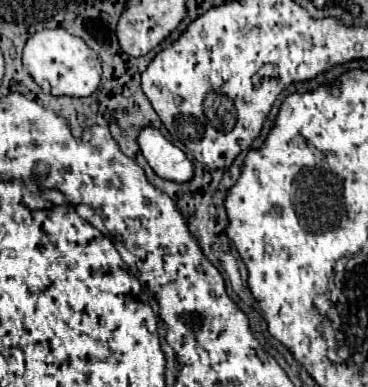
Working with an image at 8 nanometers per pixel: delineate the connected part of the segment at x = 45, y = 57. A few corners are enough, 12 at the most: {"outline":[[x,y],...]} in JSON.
{"outline":[[62,27],[25,43],[23,69],[53,97],[89,97],[99,57]]}

